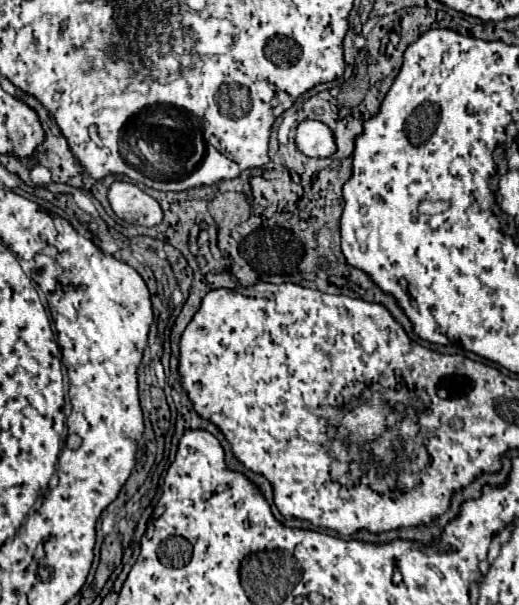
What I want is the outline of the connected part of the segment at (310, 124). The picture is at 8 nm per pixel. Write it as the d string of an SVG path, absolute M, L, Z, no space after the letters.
M303 120L299 124L295 134L295 144L305 156L315 156L315 158L331 156L337 150L333 132L329 130L329 126L317 120Z

